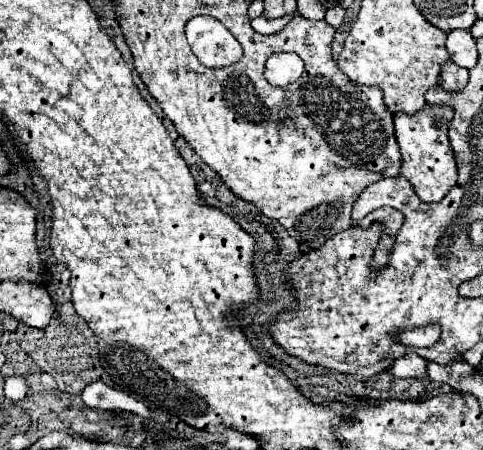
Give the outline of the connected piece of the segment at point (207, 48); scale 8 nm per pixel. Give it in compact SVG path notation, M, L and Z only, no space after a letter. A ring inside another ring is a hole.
M212 16L192 18L185 27L187 41L201 63L220 69L242 57L242 47L234 35Z

